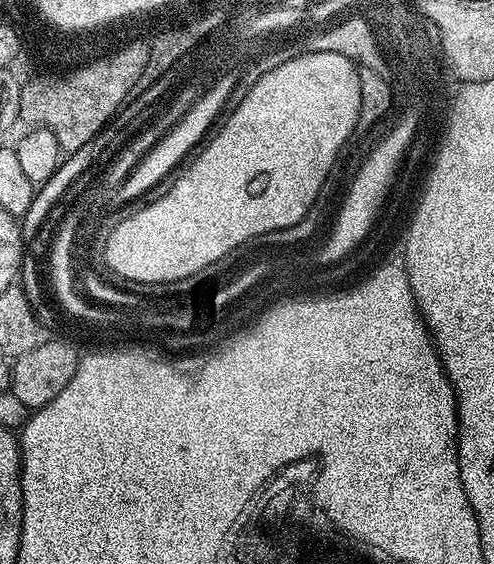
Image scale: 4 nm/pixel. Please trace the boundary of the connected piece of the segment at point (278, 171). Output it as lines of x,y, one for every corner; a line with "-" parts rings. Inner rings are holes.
312,53
304,54
276,66
268,74
264,74
258,81
246,91
246,95
237,101
234,113
226,120
226,125
215,134
209,137
210,145
195,158
190,164
190,169
186,173
179,175
175,184
166,193
143,203
141,207
134,211
130,218
120,222
111,237
108,238
104,253
104,264
114,271
115,277
136,278
136,282
148,282
149,284
163,284
172,282
180,278
188,278
200,270
210,267
217,260
226,260
235,250
246,245
250,241
257,241
258,236
268,235
270,232
284,231
294,224
298,224
310,212
318,195
330,179
330,167
334,164
334,159
338,156
338,151
347,147
352,125
354,125
354,112
358,112
358,92
360,91
360,78
358,68
355,63
341,54
336,53

